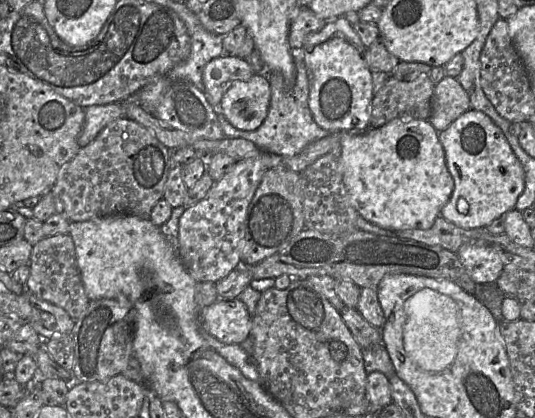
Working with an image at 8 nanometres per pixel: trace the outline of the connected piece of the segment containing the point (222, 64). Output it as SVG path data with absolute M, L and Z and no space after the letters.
M220 56L203 69L205 96L212 107L219 107L227 90L235 83L249 80L255 74L252 66L236 56Z

